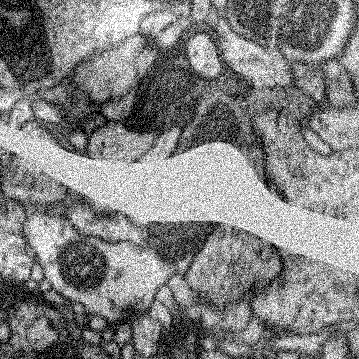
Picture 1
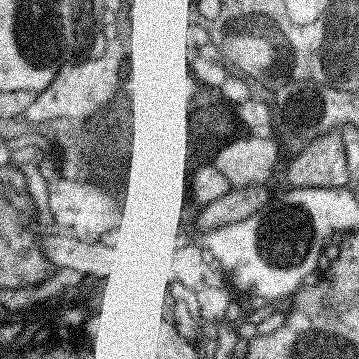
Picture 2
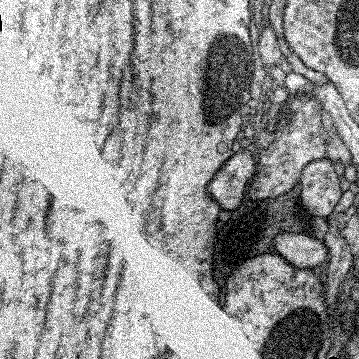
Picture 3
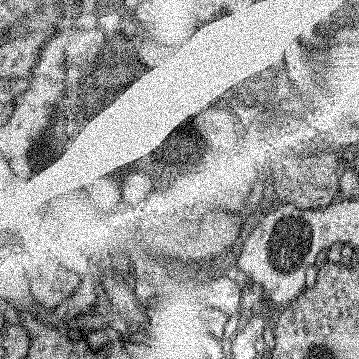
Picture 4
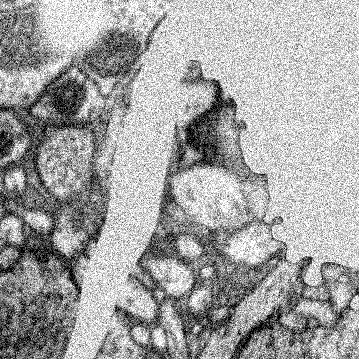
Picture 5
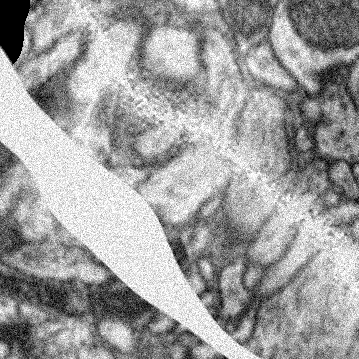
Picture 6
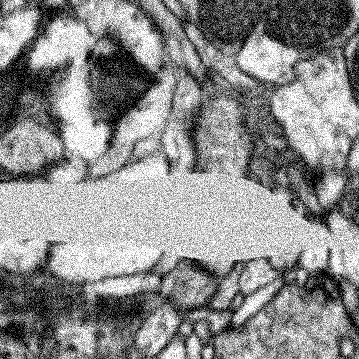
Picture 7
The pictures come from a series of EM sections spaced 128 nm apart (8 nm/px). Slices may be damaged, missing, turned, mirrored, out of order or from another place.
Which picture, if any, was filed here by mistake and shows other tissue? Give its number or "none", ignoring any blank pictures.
3

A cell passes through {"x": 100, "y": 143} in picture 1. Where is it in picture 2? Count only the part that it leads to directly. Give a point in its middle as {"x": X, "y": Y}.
{"x": 250, "y": 161}

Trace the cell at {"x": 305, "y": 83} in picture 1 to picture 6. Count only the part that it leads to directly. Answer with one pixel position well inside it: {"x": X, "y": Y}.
{"x": 59, "y": 18}

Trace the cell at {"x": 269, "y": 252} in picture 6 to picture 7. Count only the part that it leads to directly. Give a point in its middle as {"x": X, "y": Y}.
{"x": 256, "y": 275}

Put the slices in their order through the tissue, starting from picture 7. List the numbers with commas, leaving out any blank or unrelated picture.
7, 6, 5, 4, 2, 1

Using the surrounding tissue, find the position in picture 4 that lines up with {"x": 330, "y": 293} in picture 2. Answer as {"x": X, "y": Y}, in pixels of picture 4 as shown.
{"x": 328, "y": 300}

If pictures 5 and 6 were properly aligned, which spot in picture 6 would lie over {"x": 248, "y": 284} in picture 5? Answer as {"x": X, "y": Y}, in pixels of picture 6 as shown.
{"x": 122, "y": 303}

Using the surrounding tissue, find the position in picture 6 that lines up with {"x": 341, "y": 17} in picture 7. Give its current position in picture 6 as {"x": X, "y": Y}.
{"x": 347, "y": 19}

